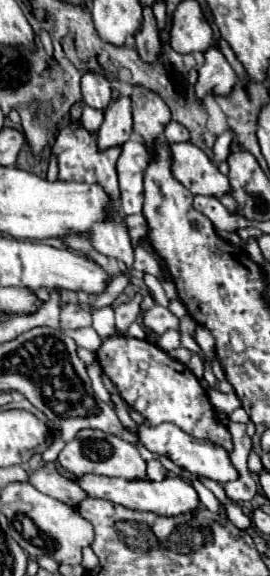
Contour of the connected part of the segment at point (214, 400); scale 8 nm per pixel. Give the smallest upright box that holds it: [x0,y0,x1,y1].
[207,388,241,414]

